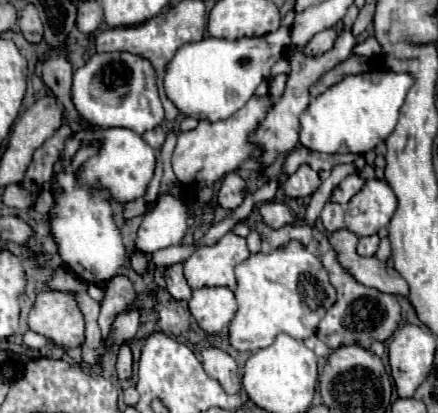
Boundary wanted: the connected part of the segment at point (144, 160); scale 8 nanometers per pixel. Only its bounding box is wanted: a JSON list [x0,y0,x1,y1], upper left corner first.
[56,128,156,202]

